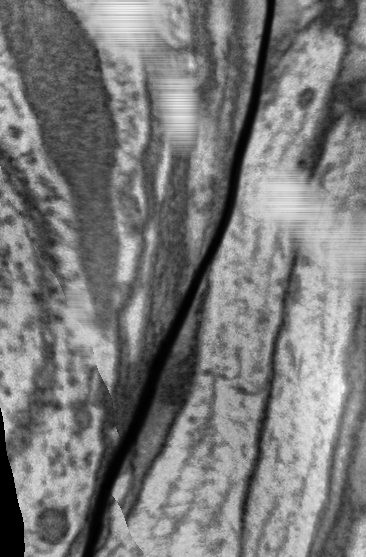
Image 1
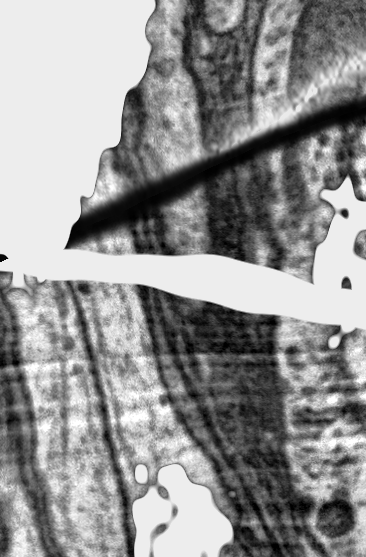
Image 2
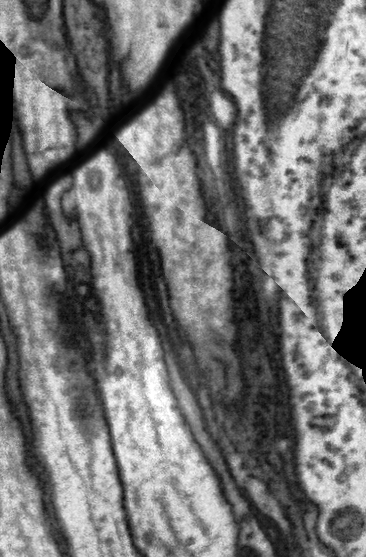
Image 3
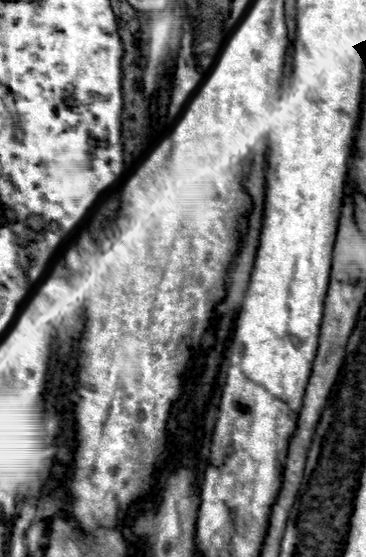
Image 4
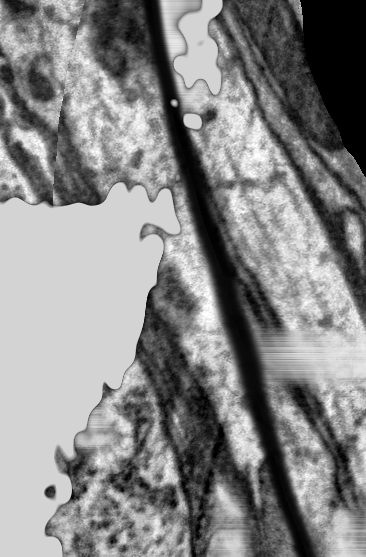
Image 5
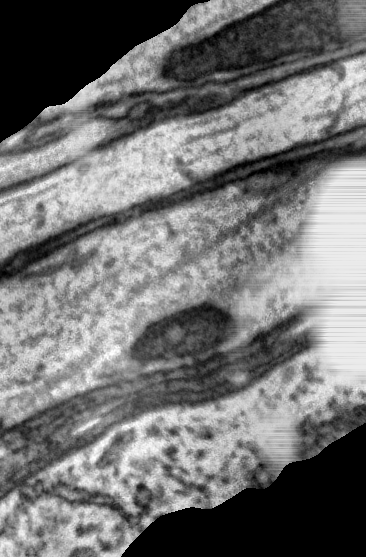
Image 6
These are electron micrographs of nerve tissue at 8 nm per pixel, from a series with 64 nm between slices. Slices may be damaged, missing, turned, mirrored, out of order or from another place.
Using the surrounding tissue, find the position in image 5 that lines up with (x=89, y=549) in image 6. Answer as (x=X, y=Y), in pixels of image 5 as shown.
(x=86, y=529)

